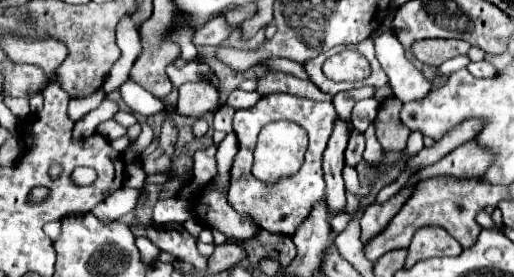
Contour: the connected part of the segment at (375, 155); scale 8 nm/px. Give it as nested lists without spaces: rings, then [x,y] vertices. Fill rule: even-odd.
[[[370,123],[370,127],[366,129],[366,151],[364,151],[364,159],[368,163],[380,163],[382,161],[382,147],[376,139],[376,127],[374,123]]]

